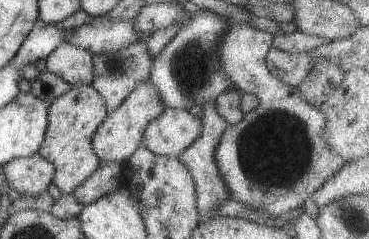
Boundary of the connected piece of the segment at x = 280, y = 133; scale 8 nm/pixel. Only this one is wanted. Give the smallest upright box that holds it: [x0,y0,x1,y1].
[217,24,347,216]

